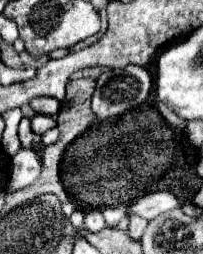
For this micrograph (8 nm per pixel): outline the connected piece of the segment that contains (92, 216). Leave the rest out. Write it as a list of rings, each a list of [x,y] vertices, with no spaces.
[[[99,209],[89,211],[89,213],[85,215],[85,229],[87,229],[89,233],[97,233],[97,231],[101,231],[103,227],[105,227],[105,219],[103,219],[103,215],[101,215]]]

